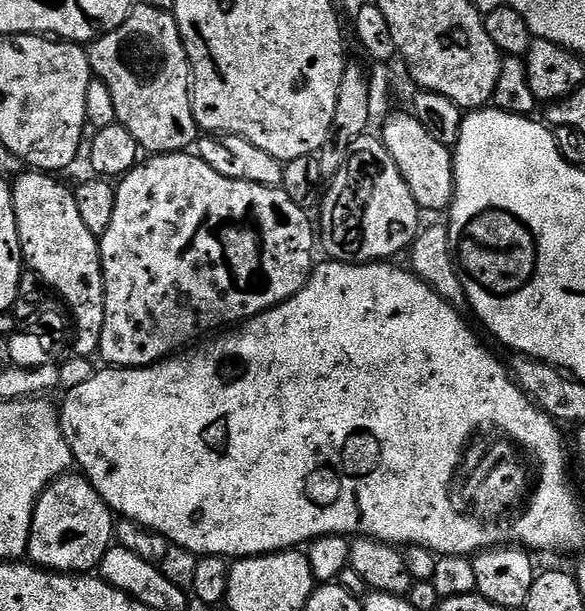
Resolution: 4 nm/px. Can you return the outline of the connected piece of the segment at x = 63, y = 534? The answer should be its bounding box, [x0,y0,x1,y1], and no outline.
[27,471,114,575]

